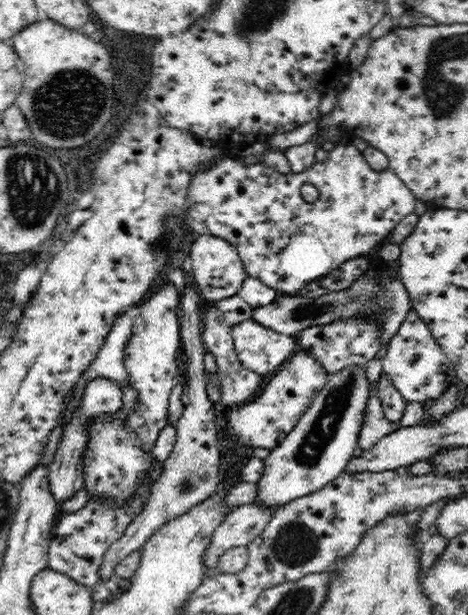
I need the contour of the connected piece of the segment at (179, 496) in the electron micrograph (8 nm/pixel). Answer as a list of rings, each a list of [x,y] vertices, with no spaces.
[[[186,252],[180,258],[184,264],[184,285],[181,288],[179,323],[181,332],[181,346],[188,358],[188,368],[190,372],[190,384],[185,395],[185,407],[182,418],[176,424],[177,439],[169,457],[162,462],[162,476],[158,482],[152,486],[152,496],[144,504],[144,512],[130,522],[126,528],[126,534],[113,542],[100,566],[97,568],[98,583],[103,584],[116,577],[116,566],[124,560],[130,553],[141,549],[148,542],[151,534],[158,530],[163,522],[168,522],[171,518],[185,513],[191,506],[198,504],[207,496],[214,492],[219,483],[219,468],[221,467],[221,452],[219,445],[218,426],[216,426],[216,416],[212,401],[208,399],[205,380],[203,378],[205,352],[204,341],[202,340],[202,310],[206,300],[203,300],[198,285],[194,282],[194,273],[191,270],[191,262],[186,260]]]

